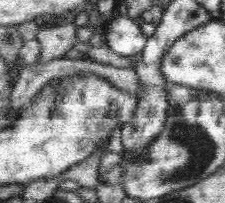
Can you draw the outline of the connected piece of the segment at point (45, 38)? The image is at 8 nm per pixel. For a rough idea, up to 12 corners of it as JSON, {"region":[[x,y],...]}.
{"region":[[75,23],[39,26],[39,61],[64,57],[77,44]]}

